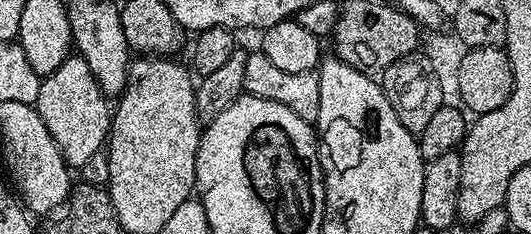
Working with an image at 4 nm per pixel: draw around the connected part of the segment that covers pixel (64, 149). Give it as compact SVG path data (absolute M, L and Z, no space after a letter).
M77 55L66 57L56 71L42 78L36 108L40 119L44 119L44 127L48 127L48 135L56 141L60 155L64 155L71 170L81 170L92 155L103 152L112 120L112 105L106 101L109 101L107 94L96 83L88 63Z

